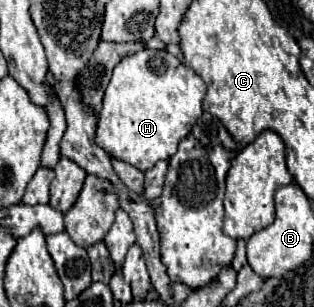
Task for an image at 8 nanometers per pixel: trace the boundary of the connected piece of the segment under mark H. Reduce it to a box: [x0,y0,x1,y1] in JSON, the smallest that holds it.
[95,50,205,172]

